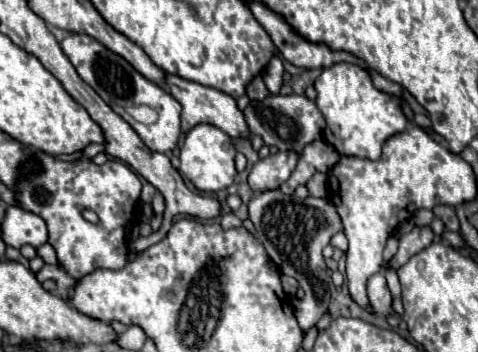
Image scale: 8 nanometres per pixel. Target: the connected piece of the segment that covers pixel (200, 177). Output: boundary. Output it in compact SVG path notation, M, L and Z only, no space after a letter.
M198 124L186 134L184 146L180 148L180 174L188 178L198 190L218 192L228 188L236 178L235 156L236 148L228 134L212 124Z

